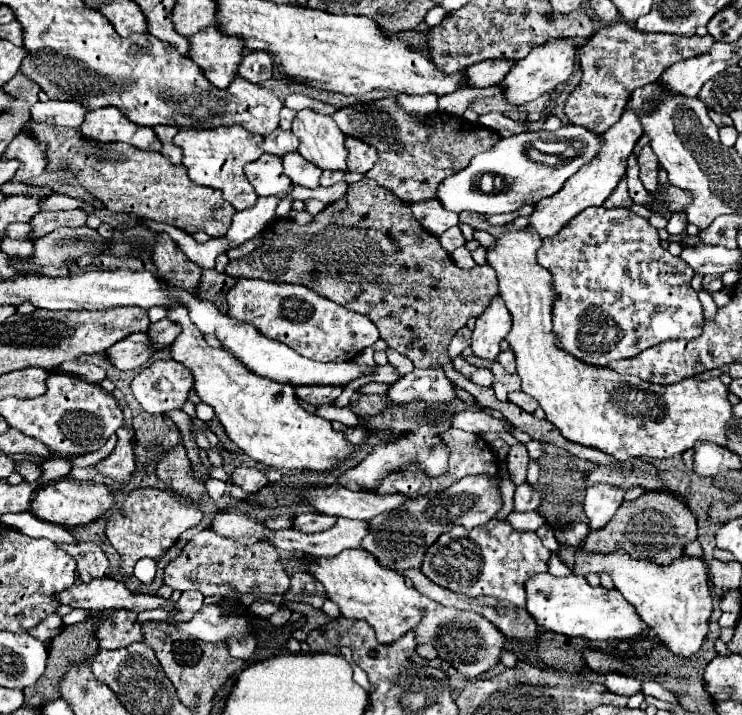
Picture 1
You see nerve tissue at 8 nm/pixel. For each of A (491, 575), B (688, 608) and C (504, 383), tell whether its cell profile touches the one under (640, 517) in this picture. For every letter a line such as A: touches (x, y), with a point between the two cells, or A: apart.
A: apart
B: touches (630, 556)
C: apart

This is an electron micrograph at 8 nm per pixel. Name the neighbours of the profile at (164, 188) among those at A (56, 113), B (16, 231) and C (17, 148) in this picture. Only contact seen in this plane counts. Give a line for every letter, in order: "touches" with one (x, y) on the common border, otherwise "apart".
A: touches (53, 125)
B: apart
C: touches (41, 142)

